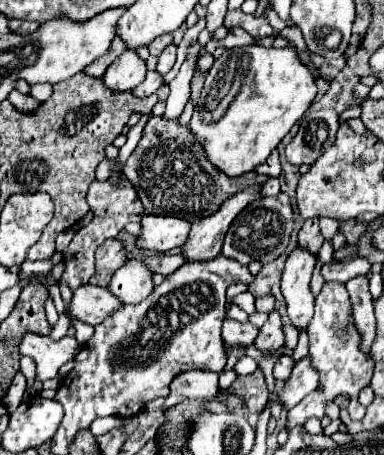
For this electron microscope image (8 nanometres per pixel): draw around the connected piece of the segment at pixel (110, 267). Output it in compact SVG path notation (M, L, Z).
M118 238L106 240L98 250L96 250L96 272L90 278L90 284L96 286L108 286L112 280L112 274L128 260L128 252L124 244Z

